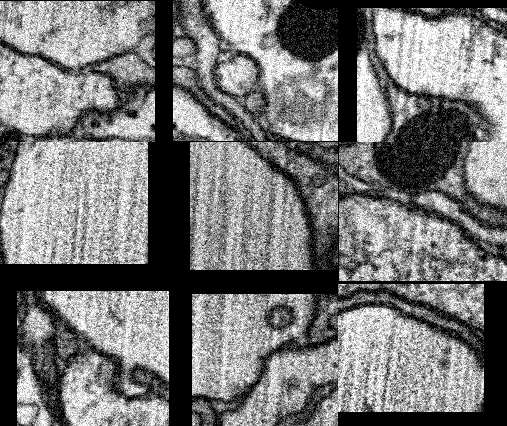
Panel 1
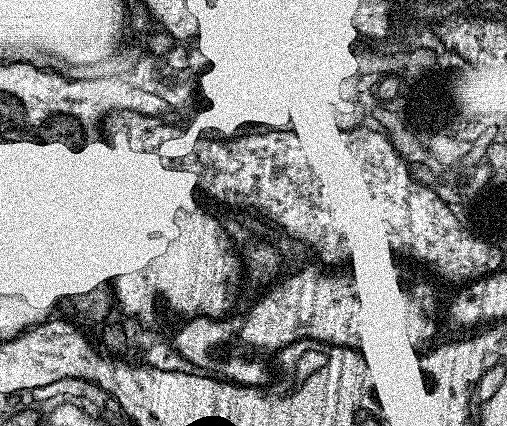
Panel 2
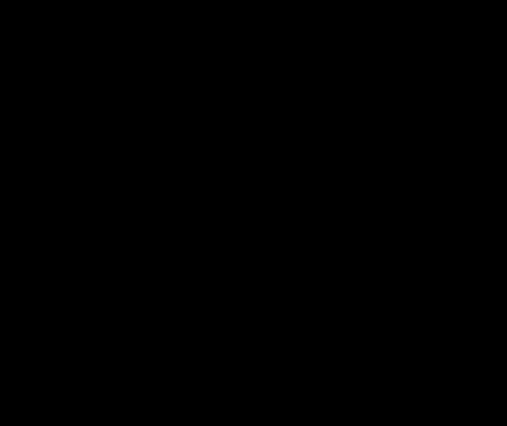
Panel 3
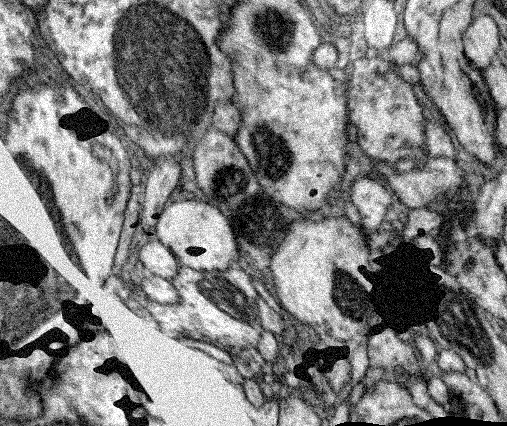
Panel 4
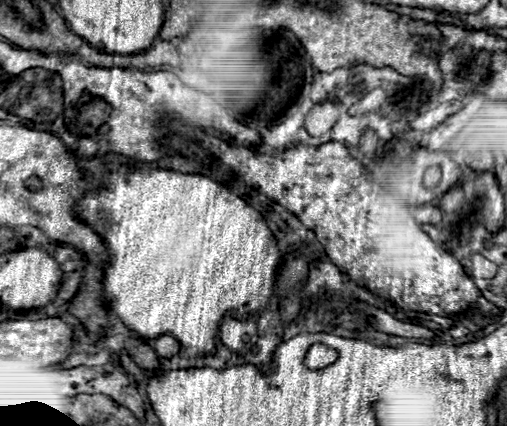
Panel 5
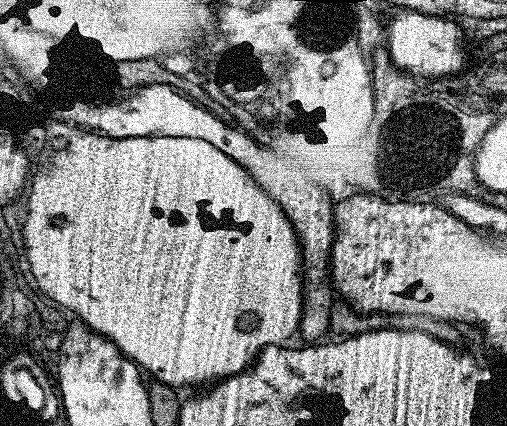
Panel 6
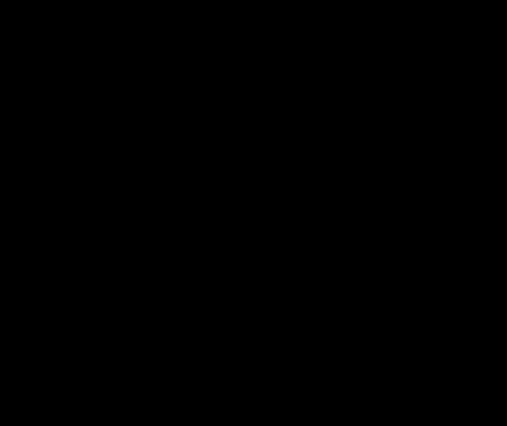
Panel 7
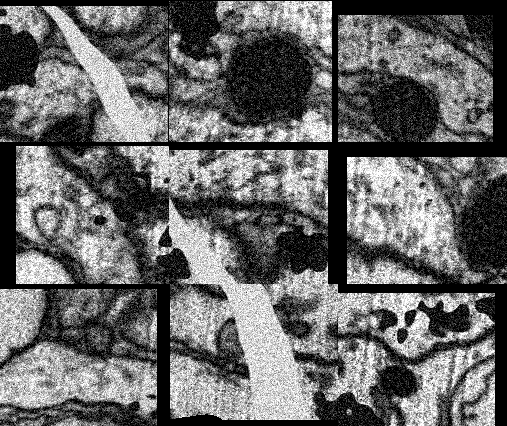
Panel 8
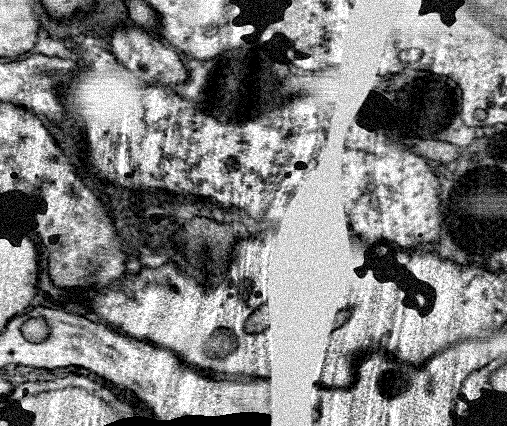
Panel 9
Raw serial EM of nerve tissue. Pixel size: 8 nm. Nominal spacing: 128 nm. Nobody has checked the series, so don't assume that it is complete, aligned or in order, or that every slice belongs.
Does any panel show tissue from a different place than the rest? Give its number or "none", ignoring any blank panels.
4

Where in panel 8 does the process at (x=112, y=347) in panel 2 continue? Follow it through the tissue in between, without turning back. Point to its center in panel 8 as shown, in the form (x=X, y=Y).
(x=98, y=336)

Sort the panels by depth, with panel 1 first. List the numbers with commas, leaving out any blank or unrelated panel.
1, 6, 5, 2, 8, 9

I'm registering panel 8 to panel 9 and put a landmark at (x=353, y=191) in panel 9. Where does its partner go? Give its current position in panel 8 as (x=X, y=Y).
(x=371, y=182)

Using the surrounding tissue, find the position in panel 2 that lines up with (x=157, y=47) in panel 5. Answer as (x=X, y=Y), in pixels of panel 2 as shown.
(x=127, y=61)

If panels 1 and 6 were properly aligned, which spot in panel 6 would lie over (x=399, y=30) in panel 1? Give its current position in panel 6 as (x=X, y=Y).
(x=393, y=15)

